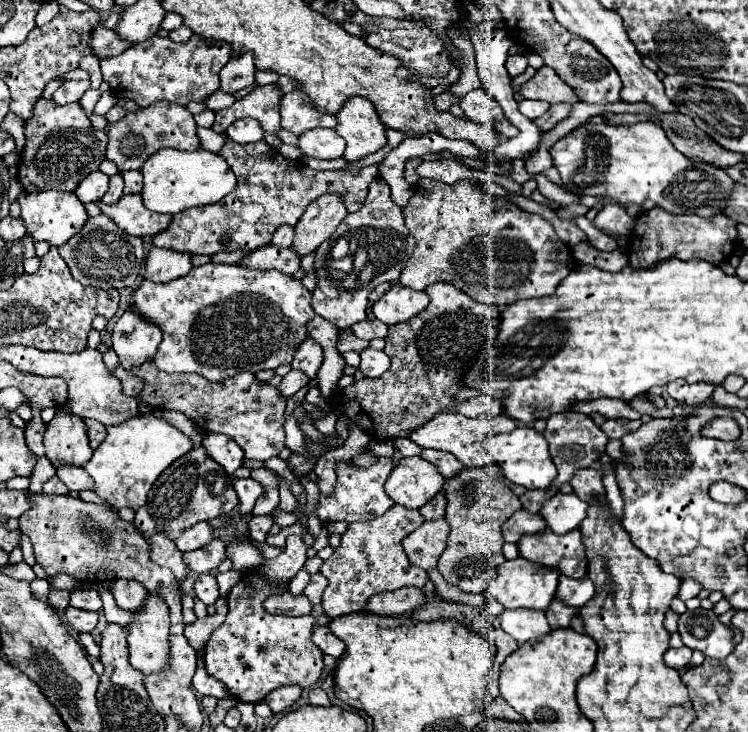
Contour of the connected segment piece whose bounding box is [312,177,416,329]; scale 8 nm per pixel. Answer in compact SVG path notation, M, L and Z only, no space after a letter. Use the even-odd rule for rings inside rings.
M380 177L374 179L362 209L356 213L348 213L334 231L334 235L326 239L314 255L314 267L318 277L318 285L312 291L314 311L334 323L338 329L348 329L354 323L366 319L368 293L380 283L398 281L402 269L412 257L414 247L416 239L404 225L402 209L392 203L388 183ZM340 237L350 243L350 253L342 259L332 259L330 249Z

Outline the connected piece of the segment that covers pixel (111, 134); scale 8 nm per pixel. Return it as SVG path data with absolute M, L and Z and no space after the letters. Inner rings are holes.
M154 103L150 107L144 107L136 113L124 115L122 121L108 123L104 129L108 135L108 149L106 149L106 159L112 161L118 171L128 171L128 169L142 169L142 165L162 147L172 147L172 149L182 149L182 151L196 151L200 149L200 139L196 135L196 123L192 113L176 103ZM144 141L142 153L140 155L128 155L128 149L136 149L138 143Z

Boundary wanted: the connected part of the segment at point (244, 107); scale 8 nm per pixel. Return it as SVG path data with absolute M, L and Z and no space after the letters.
M264 85L264 87L256 87L252 93L248 93L242 99L236 99L232 107L216 111L216 121L212 125L212 129L216 133L226 133L226 129L242 119L242 117L252 117L258 119L262 129L268 133L276 133L280 127L280 111L278 111L278 103L280 103L282 91L276 85Z

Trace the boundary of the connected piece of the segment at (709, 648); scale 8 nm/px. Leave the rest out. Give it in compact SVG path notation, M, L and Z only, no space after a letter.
M694 611L680 615L678 633L686 647L704 653L704 657L724 659L732 649L732 629L722 625L712 611Z

